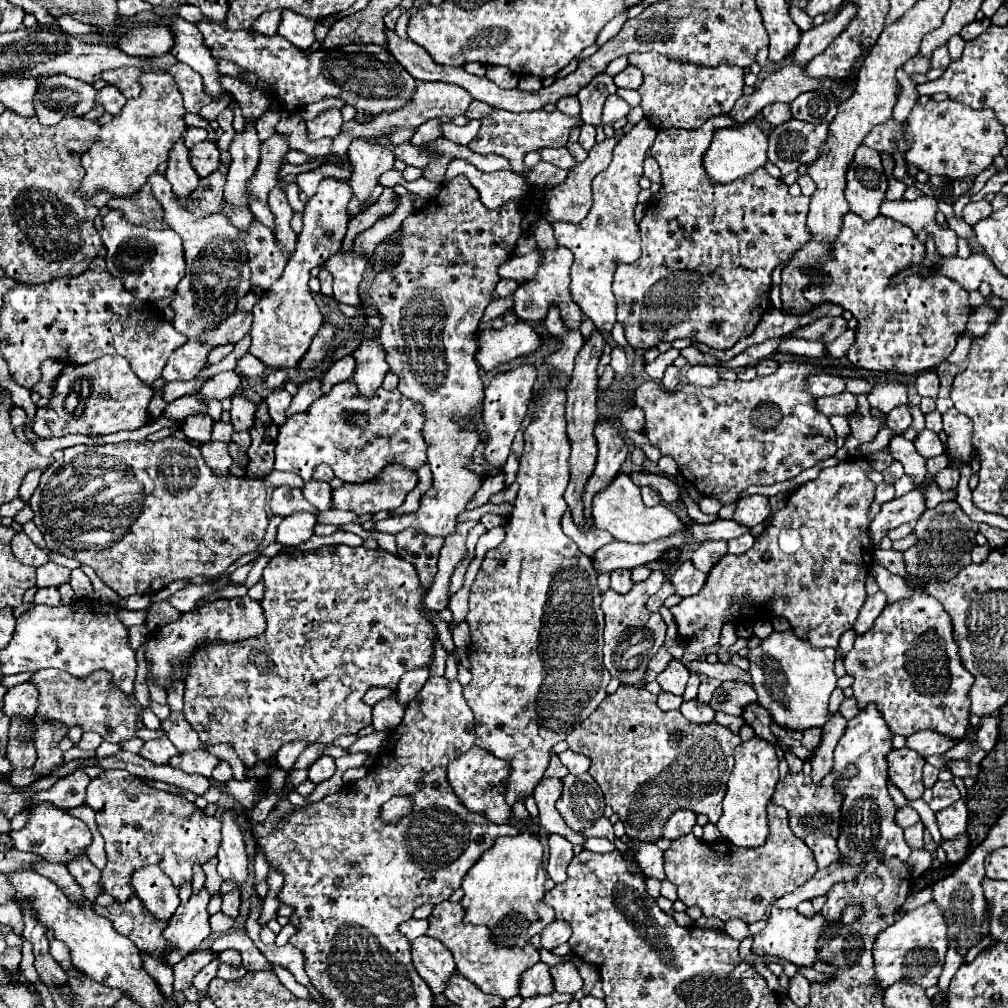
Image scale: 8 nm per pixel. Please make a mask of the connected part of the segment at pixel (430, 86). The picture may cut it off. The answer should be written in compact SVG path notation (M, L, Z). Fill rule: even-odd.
M419 81L419 87L415 91L415 99L411 101L411 107L403 107L403 111L393 111L393 115L379 115L379 119L373 119L371 123L355 123L355 121L347 121L343 123L341 127L341 133L333 139L333 151L331 155L343 155L347 153L347 147L349 147L349 139L353 137L379 137L383 133L389 133L397 127L409 127L409 129L417 129L419 125L423 125L425 121L429 119L441 119L441 117L457 117L457 115L463 115L469 107L469 103L473 101L471 93L467 93L463 87L459 85L451 85L451 83L421 83Z

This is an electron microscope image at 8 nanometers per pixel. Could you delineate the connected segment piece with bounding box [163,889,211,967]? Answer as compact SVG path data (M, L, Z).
M203 889L197 895L191 895L191 899L185 905L179 905L175 915L169 919L163 937L173 943L169 951L165 951L165 963L175 965L181 959L185 959L199 943L209 937L209 913L207 913L209 893Z

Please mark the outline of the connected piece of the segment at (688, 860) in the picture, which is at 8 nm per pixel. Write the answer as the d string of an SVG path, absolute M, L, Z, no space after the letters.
M771 803L767 815L769 837L761 847L737 847L727 839L707 843L693 833L671 841L671 847L665 851L665 875L679 887L679 899L687 907L699 907L705 917L719 917L721 921L739 917L745 923L755 923L763 919L769 903L815 875L815 857L809 847L789 831L789 813L783 811L781 805Z

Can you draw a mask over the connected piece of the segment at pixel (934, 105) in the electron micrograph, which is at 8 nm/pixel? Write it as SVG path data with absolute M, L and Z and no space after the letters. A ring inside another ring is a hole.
M929 99L925 105L915 105L913 109L911 109L911 113L909 113L909 117L907 117L907 125L905 125L905 143L907 143L907 151L905 151L905 159L907 159L907 163L911 163L911 165L917 165L919 169L923 169L925 173L929 173L929 175L949 175L951 179L965 179L965 177L969 177L969 175L979 175L981 171L985 171L989 165L993 165L993 159L1001 153L1001 147L1005 147L1005 141L1007 141L1007 135L1003 133L1003 125L995 119L995 113L991 111L991 109L971 109L971 107L967 107L967 105L961 105L961 103L957 103L957 101L933 101L933 99Z

